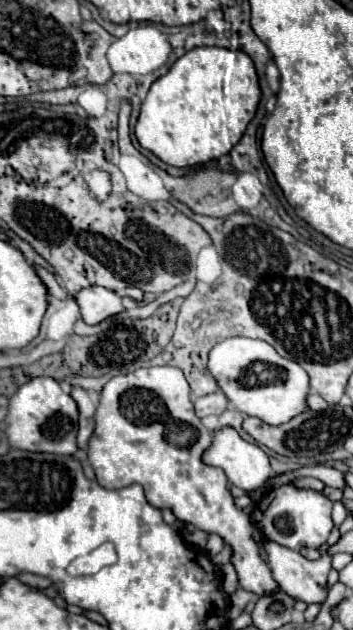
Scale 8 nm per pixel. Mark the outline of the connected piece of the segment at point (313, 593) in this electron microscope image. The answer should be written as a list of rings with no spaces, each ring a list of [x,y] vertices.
[[[265,540],[265,550],[269,554],[271,574],[275,576],[275,582],[279,584],[279,588],[283,588],[289,596],[295,596],[307,604],[323,604],[327,600],[327,594],[329,594],[327,574],[331,570],[331,556],[329,554],[321,554],[321,558],[313,562],[313,560],[303,558],[297,550],[283,548],[271,540]]]

